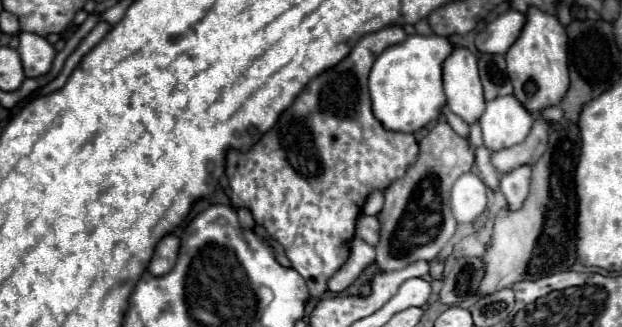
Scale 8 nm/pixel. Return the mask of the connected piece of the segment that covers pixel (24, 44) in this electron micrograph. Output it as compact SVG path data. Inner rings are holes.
M21 32L17 52L21 56L27 78L45 76L51 70L55 48L43 36L33 34L33 32Z

